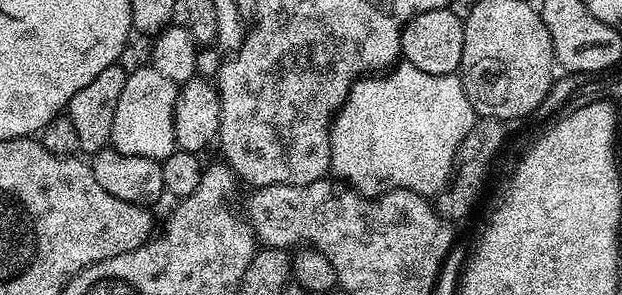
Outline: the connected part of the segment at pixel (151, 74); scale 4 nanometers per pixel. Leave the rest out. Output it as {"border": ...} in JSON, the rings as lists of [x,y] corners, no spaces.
{"border":[[[152,66],[137,68],[125,77],[119,106],[115,106],[115,126],[111,126],[112,151],[139,158],[163,161],[178,151],[175,138],[175,102],[178,81],[163,78]]]}

